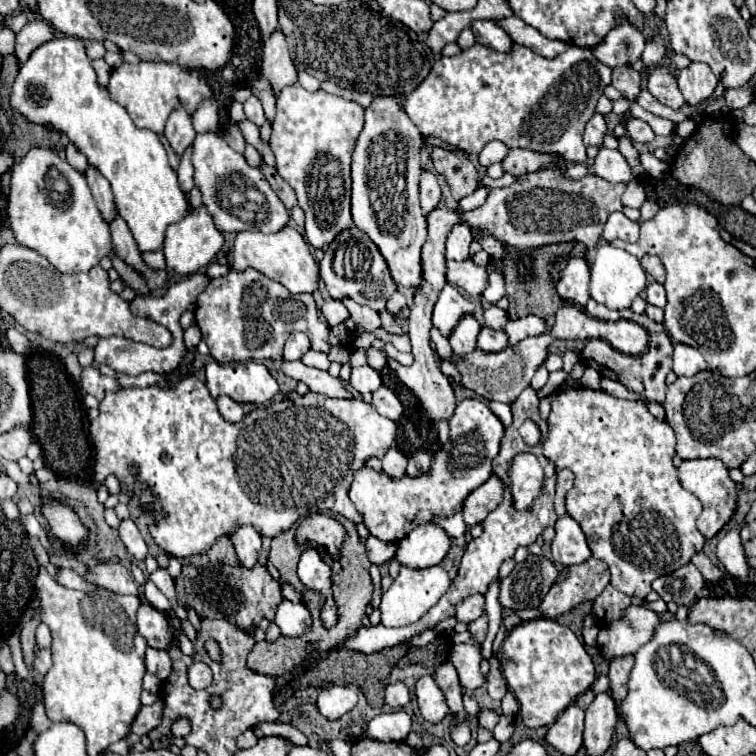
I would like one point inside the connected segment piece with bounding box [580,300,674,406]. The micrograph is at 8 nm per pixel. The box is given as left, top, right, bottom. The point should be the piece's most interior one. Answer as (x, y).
(646, 375)

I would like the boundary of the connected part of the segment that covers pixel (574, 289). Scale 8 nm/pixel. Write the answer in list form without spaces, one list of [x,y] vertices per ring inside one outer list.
[[[572,258],[572,262],[568,262],[568,266],[564,268],[564,278],[558,282],[556,290],[566,304],[584,308],[586,302],[590,300],[588,284],[590,284],[590,268],[586,260]]]

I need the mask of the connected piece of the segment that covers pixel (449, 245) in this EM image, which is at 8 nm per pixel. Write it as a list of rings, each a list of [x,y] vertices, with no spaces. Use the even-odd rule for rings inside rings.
[[[462,222],[456,224],[446,240],[446,258],[448,260],[470,260],[470,244],[472,244],[472,230]]]

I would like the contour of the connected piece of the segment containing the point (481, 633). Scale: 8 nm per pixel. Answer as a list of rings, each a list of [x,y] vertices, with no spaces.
[[[484,612],[478,620],[470,622],[470,624],[468,624],[468,630],[470,630],[470,634],[472,634],[478,642],[484,642],[486,632],[488,632],[488,616],[486,616],[486,612]]]

